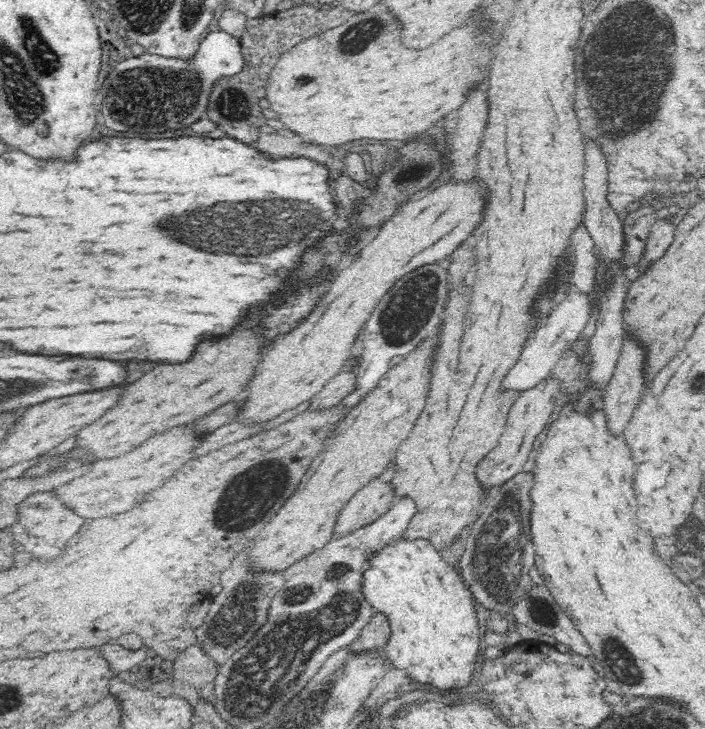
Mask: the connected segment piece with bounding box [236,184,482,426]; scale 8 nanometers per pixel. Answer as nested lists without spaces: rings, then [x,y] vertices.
[[[446,184],[432,190],[428,196],[424,196],[418,202],[404,204],[400,212],[382,226],[376,239],[368,246],[364,246],[354,263],[347,269],[338,270],[336,280],[332,280],[334,284],[328,288],[324,300],[318,304],[314,314],[296,330],[292,330],[288,336],[272,344],[270,350],[264,352],[262,360],[258,362],[258,368],[254,368],[254,376],[250,378],[250,382],[246,382],[246,388],[244,388],[246,390],[244,404],[254,404],[254,406],[240,406],[236,418],[246,422],[248,426],[266,424],[286,410],[292,410],[302,402],[309,401],[322,391],[329,380],[340,373],[346,363],[351,360],[352,343],[360,338],[363,324],[369,319],[376,303],[394,286],[394,283],[415,268],[446,259],[454,252],[458,244],[462,244],[462,240],[465,241],[468,238],[470,230],[480,222],[482,190],[480,190],[480,196],[476,192],[478,192],[478,184],[476,186],[474,184]]]

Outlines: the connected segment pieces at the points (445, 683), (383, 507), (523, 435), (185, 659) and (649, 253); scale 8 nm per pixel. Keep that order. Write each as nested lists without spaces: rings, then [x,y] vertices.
[[[394,540],[368,556],[370,564],[362,574],[362,597],[375,610],[376,614],[386,617],[390,625],[390,634],[383,644],[382,652],[395,665],[404,668],[418,682],[426,682],[432,688],[458,690],[464,686],[474,670],[481,641],[478,629],[476,601],[468,590],[460,573],[452,564],[444,560],[438,550],[428,540]]]
[[[374,478],[372,482],[364,484],[362,490],[358,490],[352,500],[346,504],[346,508],[342,508],[338,522],[336,522],[336,532],[352,532],[356,528],[362,528],[370,522],[374,522],[376,518],[380,518],[390,506],[392,500],[396,498],[396,492],[392,488],[392,492],[382,492],[382,484],[388,484],[392,488],[390,482],[384,482],[382,478]]]
[[[548,380],[548,382],[540,382],[538,388],[532,388],[532,390],[524,392],[514,402],[514,406],[510,408],[510,416],[506,420],[506,430],[504,430],[508,436],[502,436],[500,442],[494,446],[494,450],[488,452],[476,468],[478,482],[486,492],[502,486],[504,482],[508,482],[516,474],[522,472],[522,466],[528,462],[528,456],[532,452],[536,436],[546,428],[546,424],[550,420],[550,414],[554,412],[554,400],[556,400],[558,394],[560,394],[558,392],[558,382]]]
[[[198,642],[186,648],[173,662],[171,683],[174,695],[190,701],[194,708],[200,698],[214,699],[214,682],[220,664]]]
[[[668,219],[666,221],[655,221],[648,235],[647,242],[644,244],[642,258],[635,264],[640,274],[646,272],[656,260],[660,260],[664,256],[664,252],[672,244],[674,231],[675,229],[670,225]]]

